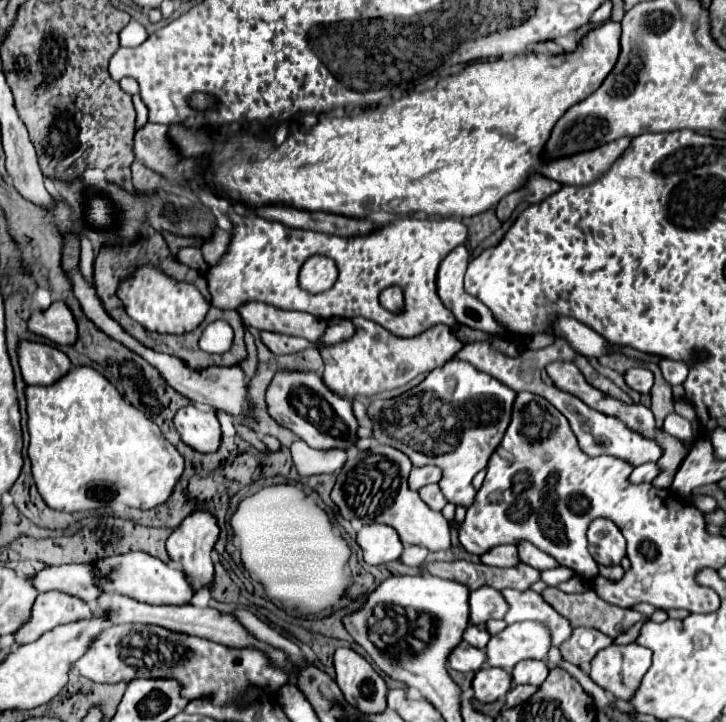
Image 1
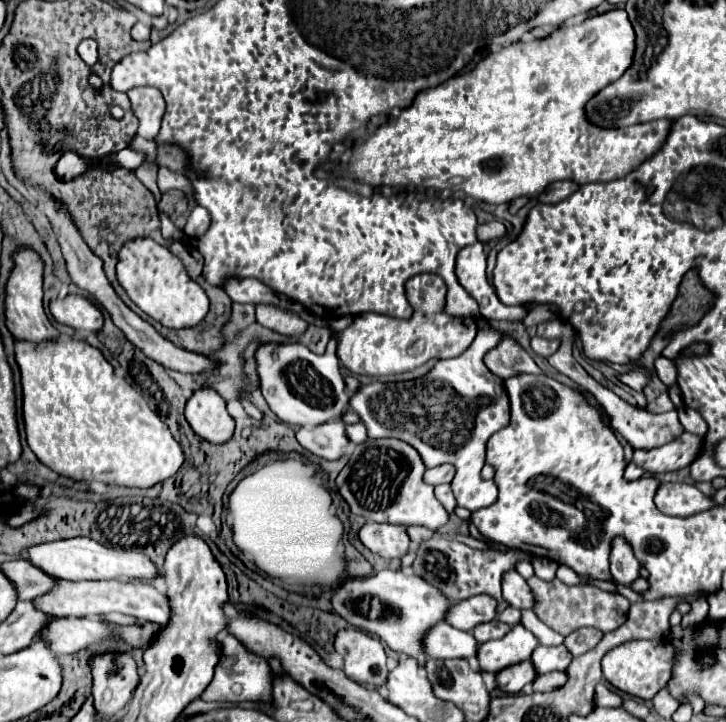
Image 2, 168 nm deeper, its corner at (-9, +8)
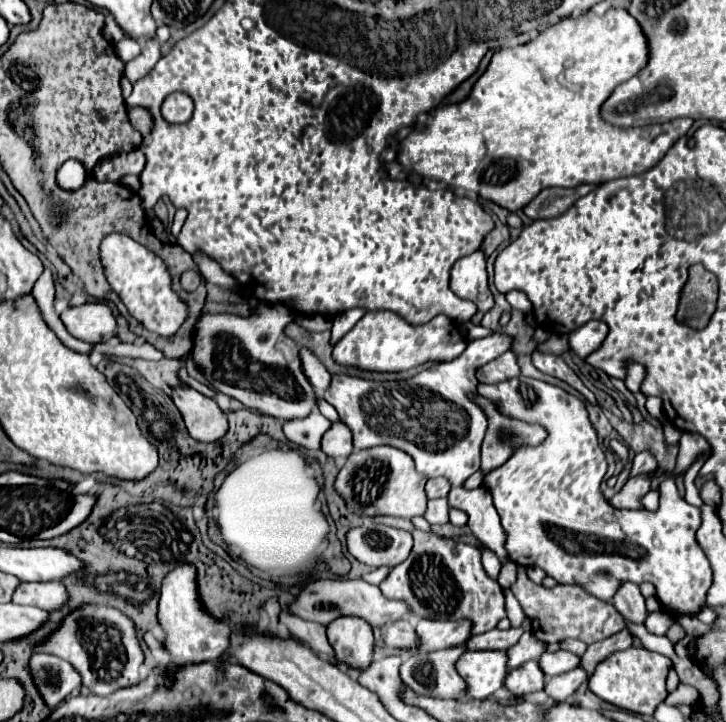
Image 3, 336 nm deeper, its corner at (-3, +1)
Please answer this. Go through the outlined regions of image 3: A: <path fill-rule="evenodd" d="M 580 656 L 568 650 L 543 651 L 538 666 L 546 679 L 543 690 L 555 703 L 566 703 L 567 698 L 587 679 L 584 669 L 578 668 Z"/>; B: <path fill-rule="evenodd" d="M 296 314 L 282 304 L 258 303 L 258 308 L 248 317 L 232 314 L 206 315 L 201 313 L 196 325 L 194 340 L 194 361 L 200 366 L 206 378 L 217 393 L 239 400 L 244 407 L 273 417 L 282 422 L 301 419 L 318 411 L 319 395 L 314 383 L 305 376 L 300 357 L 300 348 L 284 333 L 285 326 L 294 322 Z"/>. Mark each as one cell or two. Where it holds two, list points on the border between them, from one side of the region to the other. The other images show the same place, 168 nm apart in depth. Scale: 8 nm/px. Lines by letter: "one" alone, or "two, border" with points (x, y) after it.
A: two, border (577, 668), (574, 667), (546, 679)
B: one

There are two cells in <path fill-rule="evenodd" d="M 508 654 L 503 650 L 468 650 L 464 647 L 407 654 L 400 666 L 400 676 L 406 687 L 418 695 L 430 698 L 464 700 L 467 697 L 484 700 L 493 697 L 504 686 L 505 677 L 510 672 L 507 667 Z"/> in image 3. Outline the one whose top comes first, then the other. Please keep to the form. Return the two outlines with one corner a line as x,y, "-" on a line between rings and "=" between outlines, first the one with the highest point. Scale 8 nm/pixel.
464,647
441,649
437,651
407,654
400,666
400,676
406,687
418,695
429,695
430,698
449,699
451,701
464,700
466,695
466,683
464,678
457,673
456,663
464,653
=
468,650
457,660
457,673
464,678
466,695
484,700
493,697
504,686
510,672
508,654
503,650

